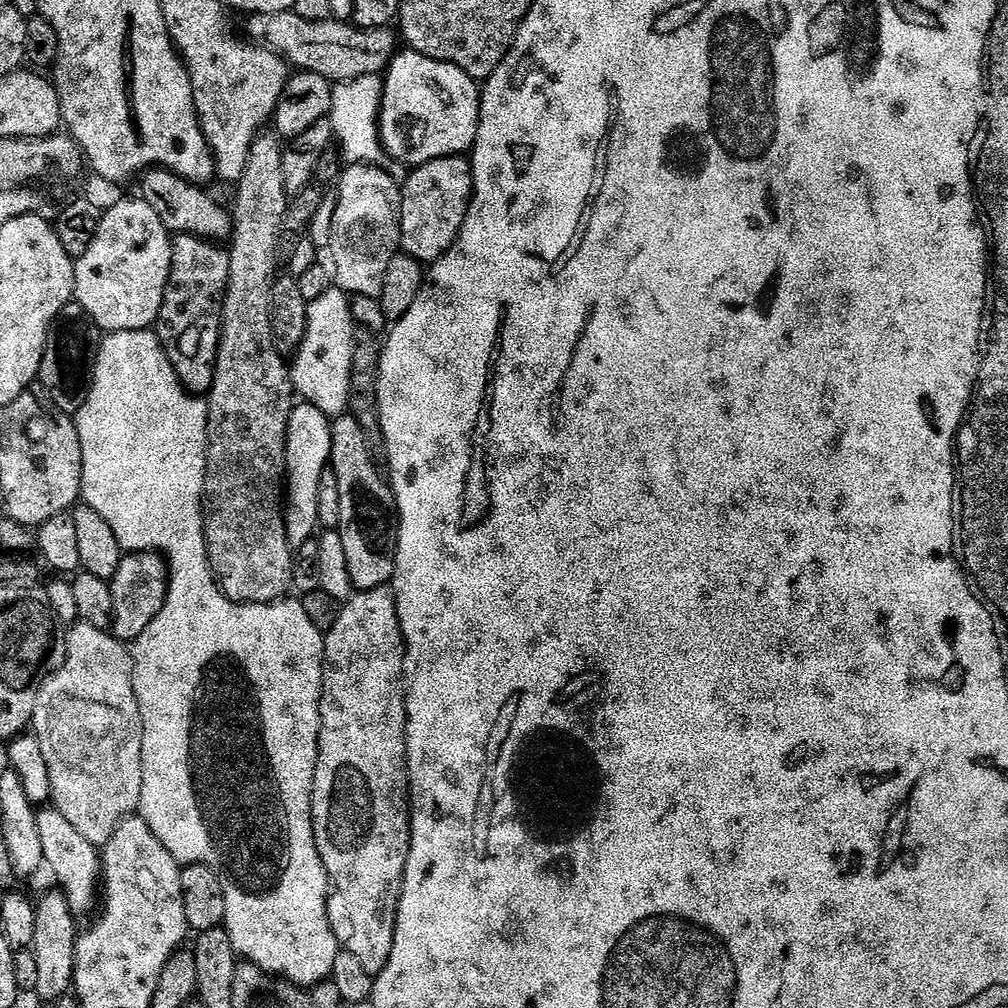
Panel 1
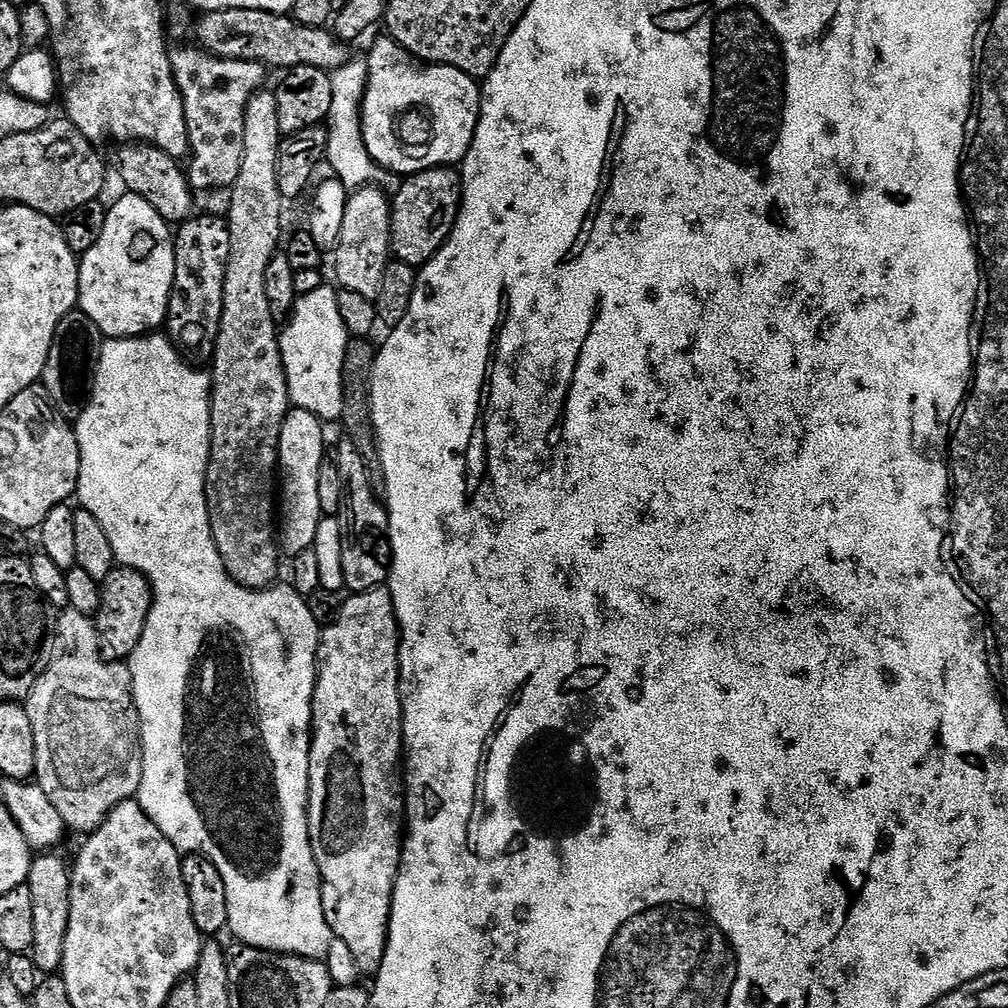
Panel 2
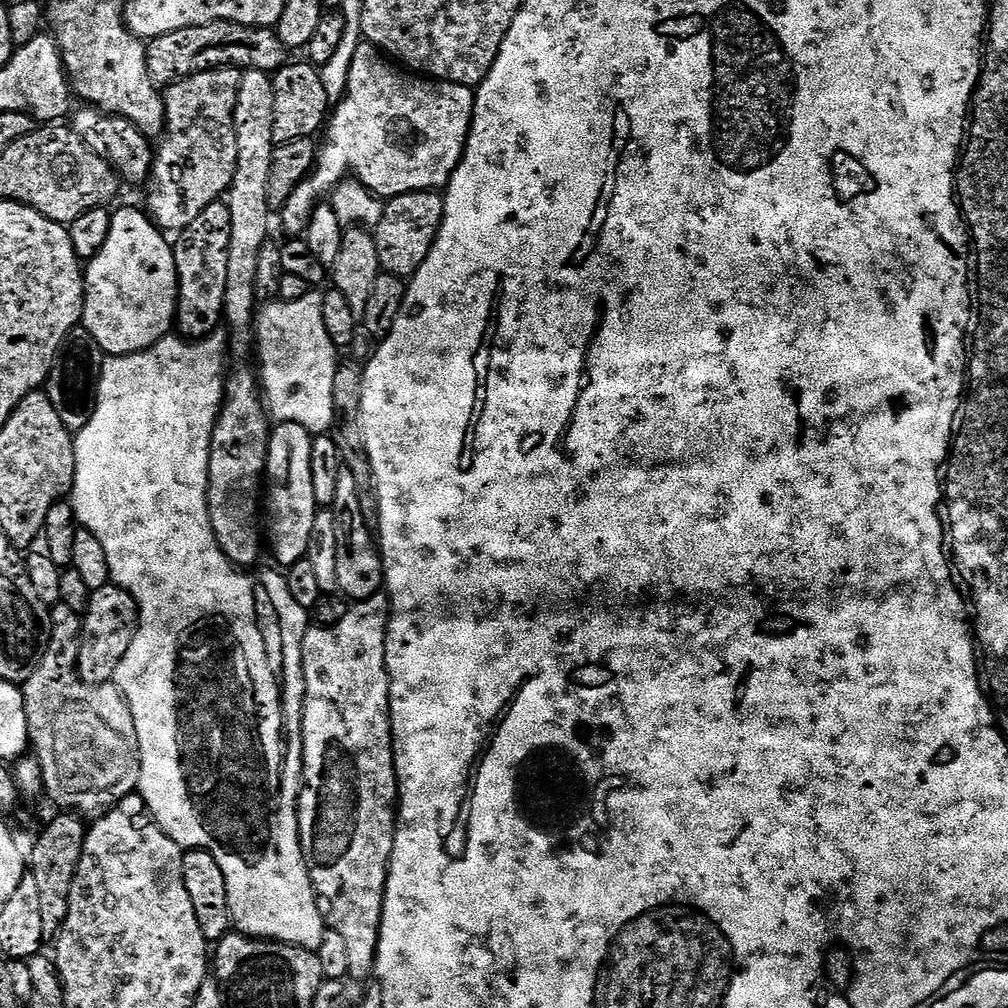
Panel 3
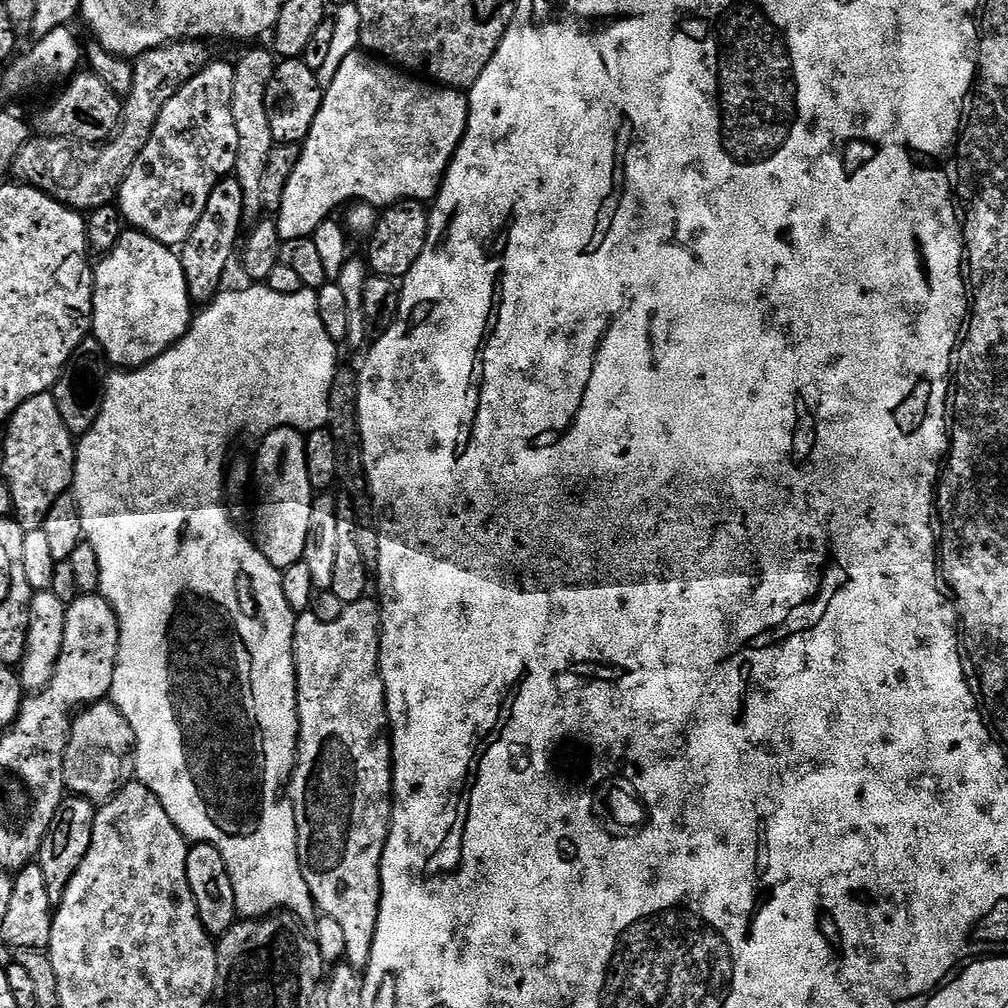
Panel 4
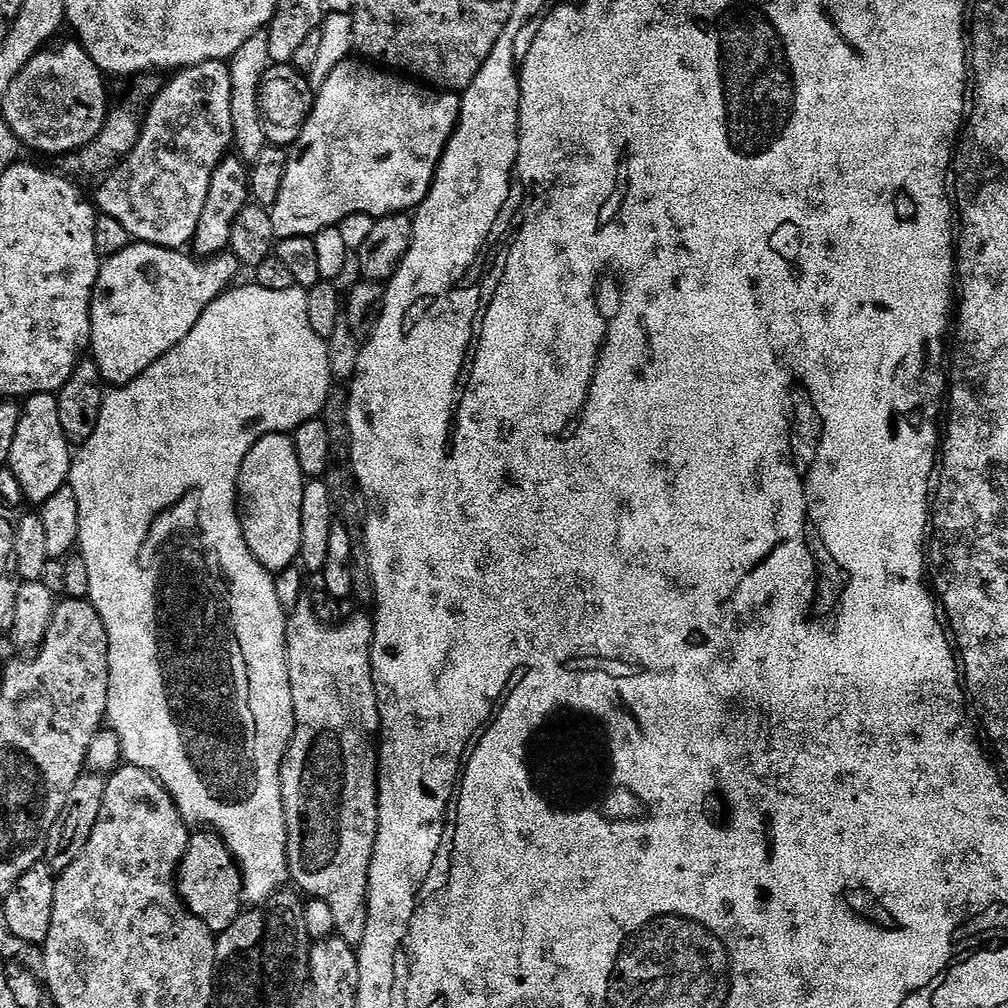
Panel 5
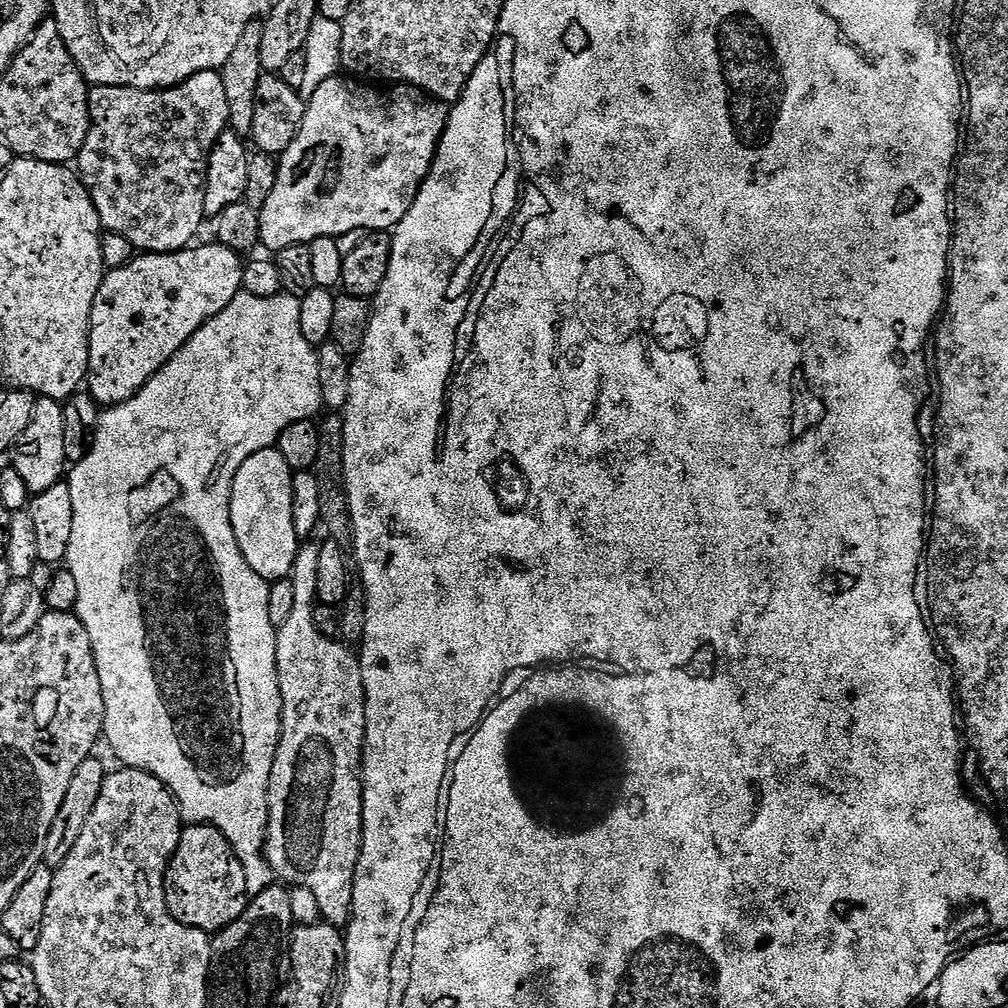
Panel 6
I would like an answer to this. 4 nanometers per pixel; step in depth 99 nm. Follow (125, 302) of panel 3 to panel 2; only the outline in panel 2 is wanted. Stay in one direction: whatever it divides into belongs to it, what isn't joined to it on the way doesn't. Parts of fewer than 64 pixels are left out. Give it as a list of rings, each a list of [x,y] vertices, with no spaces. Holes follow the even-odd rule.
[[[128,192],[123,194],[113,202],[112,208],[106,211],[106,226],[102,226],[102,238],[98,238],[98,242],[94,242],[94,246],[90,246],[90,250],[83,253],[79,257],[80,265],[80,299],[78,301],[79,311],[84,312],[90,318],[90,322],[94,322],[94,326],[98,326],[101,337],[111,338],[114,340],[125,340],[128,336],[147,336],[155,333],[157,330],[165,327],[168,318],[168,299],[172,293],[172,283],[174,282],[174,232],[168,221],[161,218],[158,210],[154,210],[154,206],[150,206],[150,202],[146,202],[146,198],[138,198],[138,194]]]

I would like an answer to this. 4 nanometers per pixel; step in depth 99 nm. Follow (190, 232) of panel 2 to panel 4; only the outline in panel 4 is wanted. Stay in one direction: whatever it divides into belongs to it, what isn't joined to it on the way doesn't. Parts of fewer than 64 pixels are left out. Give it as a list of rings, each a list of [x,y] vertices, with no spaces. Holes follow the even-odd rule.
[[[235,178],[220,180],[210,194],[210,202],[206,202],[206,210],[202,210],[202,218],[198,218],[198,222],[192,227],[190,238],[178,252],[182,270],[186,274],[189,297],[197,305],[207,305],[221,291],[224,271],[227,270],[232,255],[235,252],[237,255],[238,245],[242,240],[240,227],[244,223],[244,191],[240,181]]]

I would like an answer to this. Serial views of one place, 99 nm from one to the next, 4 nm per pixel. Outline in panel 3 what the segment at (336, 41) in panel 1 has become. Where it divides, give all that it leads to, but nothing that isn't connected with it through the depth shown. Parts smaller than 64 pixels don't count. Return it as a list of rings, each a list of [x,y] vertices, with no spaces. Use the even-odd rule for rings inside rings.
[[[229,20],[171,31],[170,34],[156,36],[146,47],[148,73],[158,86],[167,86],[179,78],[223,67],[262,69],[275,74],[284,67],[290,56],[289,49],[285,48],[280,36],[272,28],[248,27],[244,23]]]

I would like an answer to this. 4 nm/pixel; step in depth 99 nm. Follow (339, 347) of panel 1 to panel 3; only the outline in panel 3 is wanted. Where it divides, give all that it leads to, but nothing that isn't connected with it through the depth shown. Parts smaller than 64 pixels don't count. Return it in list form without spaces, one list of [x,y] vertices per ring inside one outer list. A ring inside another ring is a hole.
[[[311,290],[297,301],[280,298],[265,304],[268,305],[259,309],[254,336],[258,341],[258,348],[260,344],[260,364],[264,367],[263,383],[266,385],[266,407],[269,413],[274,414],[277,421],[300,424],[313,434],[331,433],[337,423],[335,420],[338,420],[334,402],[334,374],[338,363],[338,349],[326,330],[323,295],[319,291]]]

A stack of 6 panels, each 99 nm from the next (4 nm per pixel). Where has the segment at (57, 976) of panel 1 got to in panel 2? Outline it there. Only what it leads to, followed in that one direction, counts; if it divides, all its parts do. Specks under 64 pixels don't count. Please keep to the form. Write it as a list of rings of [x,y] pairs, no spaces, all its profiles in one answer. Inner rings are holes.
[[[40,854],[30,866],[27,887],[30,898],[34,898],[34,946],[30,953],[34,966],[42,974],[56,974],[62,966],[62,950],[66,946],[66,930],[70,926],[70,882],[72,874],[69,861],[64,861],[60,854]]]

